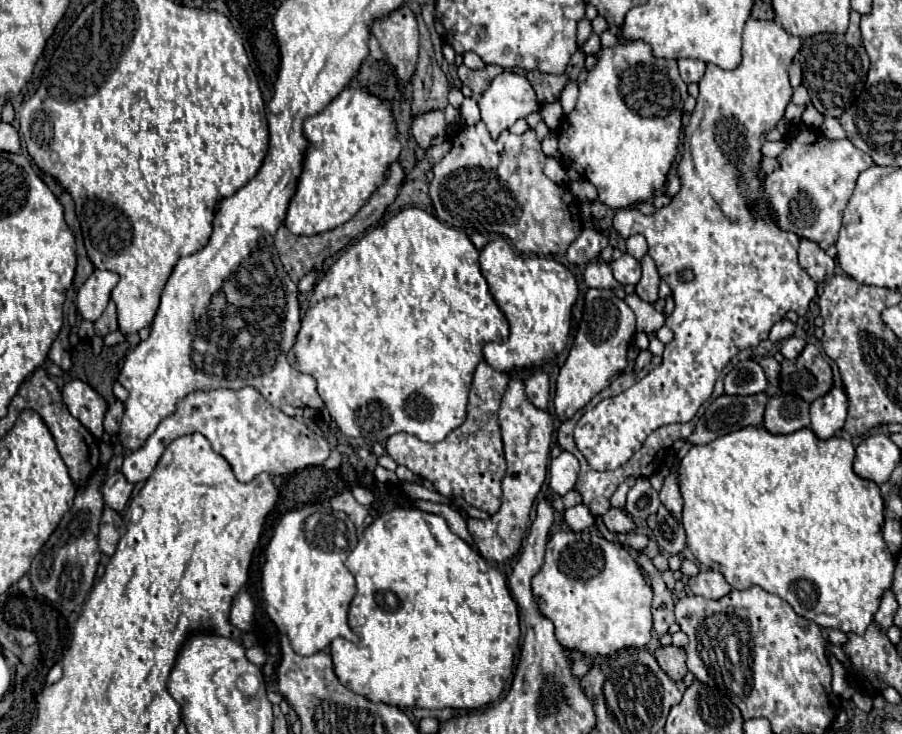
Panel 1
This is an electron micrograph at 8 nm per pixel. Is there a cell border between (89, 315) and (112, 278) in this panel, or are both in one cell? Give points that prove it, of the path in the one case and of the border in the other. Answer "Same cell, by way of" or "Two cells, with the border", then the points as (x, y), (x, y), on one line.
Same cell, by way of (96, 311)

